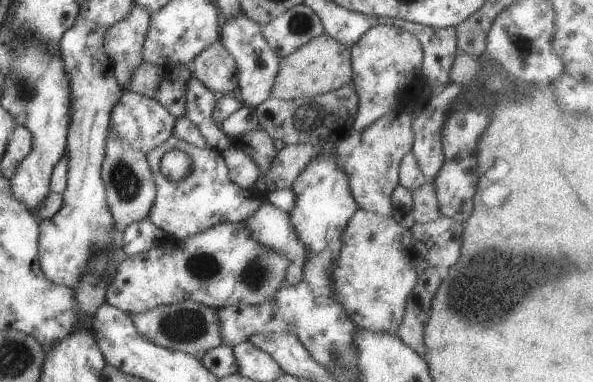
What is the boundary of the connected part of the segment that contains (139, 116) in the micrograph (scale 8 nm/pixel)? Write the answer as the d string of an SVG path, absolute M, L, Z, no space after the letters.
M124 90L119 101L112 107L109 130L117 139L127 142L132 148L147 155L173 136L172 129L175 120L176 117L156 99L142 96L138 92Z

